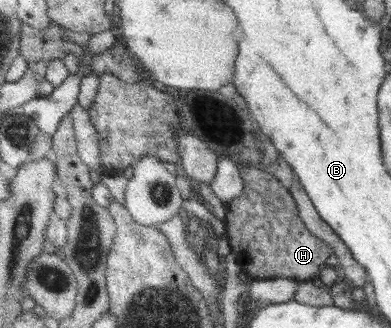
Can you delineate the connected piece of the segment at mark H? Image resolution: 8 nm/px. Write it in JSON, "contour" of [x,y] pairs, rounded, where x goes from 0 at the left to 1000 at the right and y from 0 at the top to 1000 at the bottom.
{"contour":[[[650,503],[614,512],[624,552],[619,591],[575,622],[575,668],[563,692],[593,738],[596,774],[609,787],[614,823],[634,848],[731,848],[793,857],[813,841],[847,774],[847,753],[803,720],[767,665],[754,610],[739,579],[685,518]]]}

